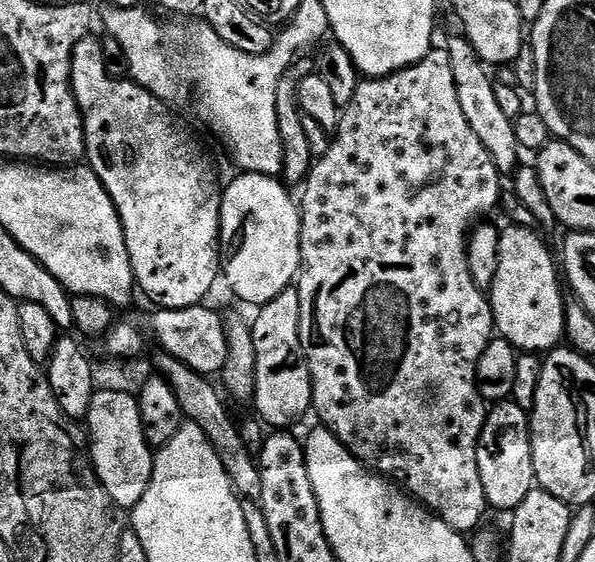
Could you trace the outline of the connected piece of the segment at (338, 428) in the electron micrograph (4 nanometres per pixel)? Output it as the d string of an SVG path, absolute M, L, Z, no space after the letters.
M432 48L417 64L413 64L404 70L398 70L396 74L390 74L384 78L367 78L360 81L357 92L353 92L353 100L342 111L339 119L339 129L334 131L333 141L330 143L328 151L323 157L311 167L310 174L307 175L305 185L302 187L303 198L301 197L301 260L303 265L299 271L297 287L300 296L300 338L304 348L304 356L308 360L309 372L312 376L312 400L314 413L319 413L319 418L326 429L341 440L341 444L353 455L359 462L369 470L375 471L376 474L383 475L384 478L398 484L406 493L410 494L416 502L427 507L431 513L436 514L449 528L460 532L475 532L480 529L483 517L489 513L485 488L481 484L481 472L477 468L477 452L479 451L479 437L483 431L483 425L487 422L488 403L484 402L479 389L475 373L477 364L481 360L481 352L491 342L493 335L496 333L495 317L491 311L491 304L488 295L473 284L473 276L469 272L469 260L467 259L467 239L473 227L480 221L482 214L491 214L495 210L495 205L499 202L499 181L501 175L497 164L493 164L493 156L489 156L489 148L477 140L473 128L469 128L469 120L465 120L465 112L461 112L461 100L457 100L457 84L453 80L453 67L449 64L449 52L445 48Z

